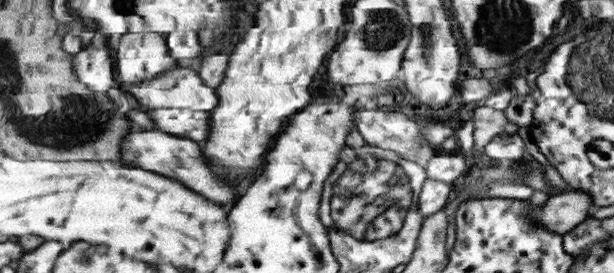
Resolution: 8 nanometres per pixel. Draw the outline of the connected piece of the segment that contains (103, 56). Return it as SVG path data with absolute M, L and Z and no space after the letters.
M108 45L103 48L92 48L87 46L75 55L75 70L79 75L80 82L86 83L90 90L94 92L108 92L110 88L119 83L118 75L116 72L116 63L112 62L110 52L108 52Z

